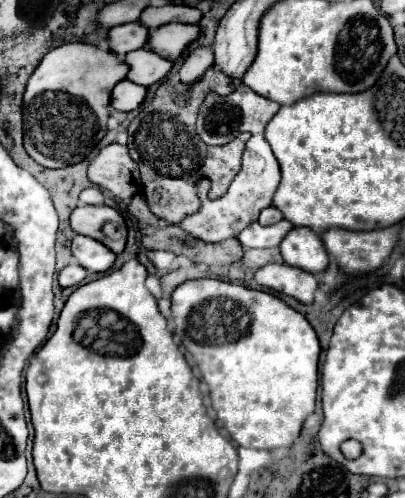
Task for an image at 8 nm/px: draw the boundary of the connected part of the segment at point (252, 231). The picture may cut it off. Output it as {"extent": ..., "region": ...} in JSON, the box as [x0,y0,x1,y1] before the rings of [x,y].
{"extent":[238,220,292,249],"region":[[[280,220],[270,226],[262,226],[262,224],[254,222],[247,226],[244,232],[240,232],[238,240],[244,249],[276,248],[290,230],[292,230],[292,224],[288,220]]]}

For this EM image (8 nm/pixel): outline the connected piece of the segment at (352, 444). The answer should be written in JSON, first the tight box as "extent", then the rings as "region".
{"extent":[342,440,362,460],"region":[[[346,440],[346,442],[342,442],[342,454],[344,454],[346,458],[354,460],[356,456],[360,456],[360,452],[362,452],[362,446],[356,444],[356,440]]]}

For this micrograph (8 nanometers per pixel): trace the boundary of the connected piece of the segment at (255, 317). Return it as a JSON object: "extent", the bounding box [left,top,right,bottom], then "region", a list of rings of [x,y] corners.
{"extent":[170,278,320,450],"region":[[[216,278],[182,282],[172,292],[170,302],[174,332],[182,338],[182,344],[192,354],[210,388],[218,424],[238,446],[244,448],[276,450],[292,446],[302,430],[302,422],[314,412],[318,390],[320,342],[308,320],[270,292],[252,290],[242,284]]]}

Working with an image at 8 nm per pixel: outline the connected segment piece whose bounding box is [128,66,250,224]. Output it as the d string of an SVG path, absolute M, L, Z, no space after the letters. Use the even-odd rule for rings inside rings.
M210 66L204 76L194 84L182 84L174 78L166 78L166 82L156 90L152 102L138 112L138 116L128 126L128 150L132 160L140 166L142 172L142 188L148 202L148 208L158 218L166 220L168 224L180 224L186 216L200 210L200 198L196 192L196 184L202 178L208 178L212 182L208 198L220 198L232 184L234 176L240 170L242 164L242 152L250 138L250 132L242 132L236 140L224 144L224 146L208 146L196 136L196 110L202 104L204 96L214 90L222 96L232 94L238 88L240 80L226 76L220 72L220 68ZM180 90L190 92L190 104L188 106L176 106L174 98Z

